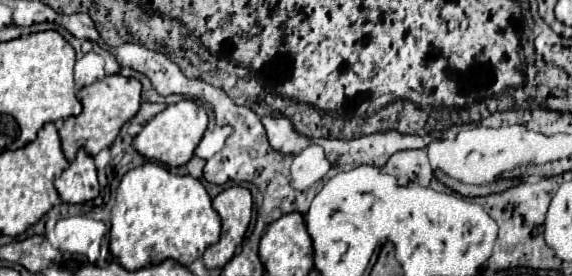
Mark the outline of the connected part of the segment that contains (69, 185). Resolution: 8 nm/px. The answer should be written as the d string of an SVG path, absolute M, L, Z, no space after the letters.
M79 150L77 158L69 164L69 168L59 178L55 178L55 188L61 200L69 204L83 204L93 200L99 194L93 158L85 150Z

